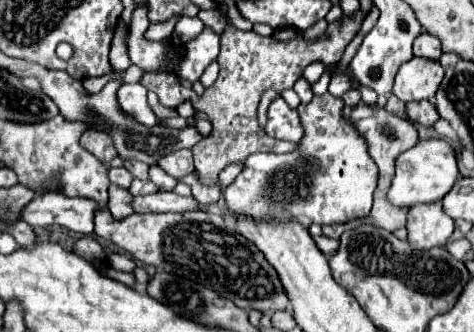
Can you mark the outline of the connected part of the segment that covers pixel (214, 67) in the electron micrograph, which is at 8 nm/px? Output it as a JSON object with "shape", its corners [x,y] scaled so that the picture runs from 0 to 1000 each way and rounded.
{"shape":[[[451,184],[437,202],[437,208],[430,214],[426,229],[422,232],[420,244],[432,265],[439,265],[447,253],[451,253],[451,247],[456,244],[462,214],[464,214],[464,202],[458,184]]]}

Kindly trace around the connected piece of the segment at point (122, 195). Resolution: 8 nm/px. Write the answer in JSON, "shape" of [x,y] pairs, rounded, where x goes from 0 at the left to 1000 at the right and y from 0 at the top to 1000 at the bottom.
{"shape":[[[232,560],[232,639],[236,639],[236,651],[245,657],[245,663],[257,663],[257,657],[266,657],[266,651],[274,651],[283,633],[274,627],[274,578],[270,572],[262,572],[262,566],[249,566],[249,560]]]}

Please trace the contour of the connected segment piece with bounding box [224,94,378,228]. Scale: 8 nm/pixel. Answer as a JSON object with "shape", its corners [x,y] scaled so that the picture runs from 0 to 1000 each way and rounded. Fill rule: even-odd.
{"shape":[[[696,283],[662,289],[654,313],[629,319],[641,380],[633,446],[616,464],[532,464],[515,512],[473,572],[489,639],[532,657],[624,657],[637,681],[726,675],[776,651],[793,572],[797,506],[776,464],[772,422],[722,349],[726,307]]]}

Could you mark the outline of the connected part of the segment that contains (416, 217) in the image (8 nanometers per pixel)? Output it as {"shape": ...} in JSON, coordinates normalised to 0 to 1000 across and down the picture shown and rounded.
{"shape":[[[882,614],[861,639],[861,729],[869,747],[907,753],[937,741],[958,699],[958,663],[924,614]]]}

